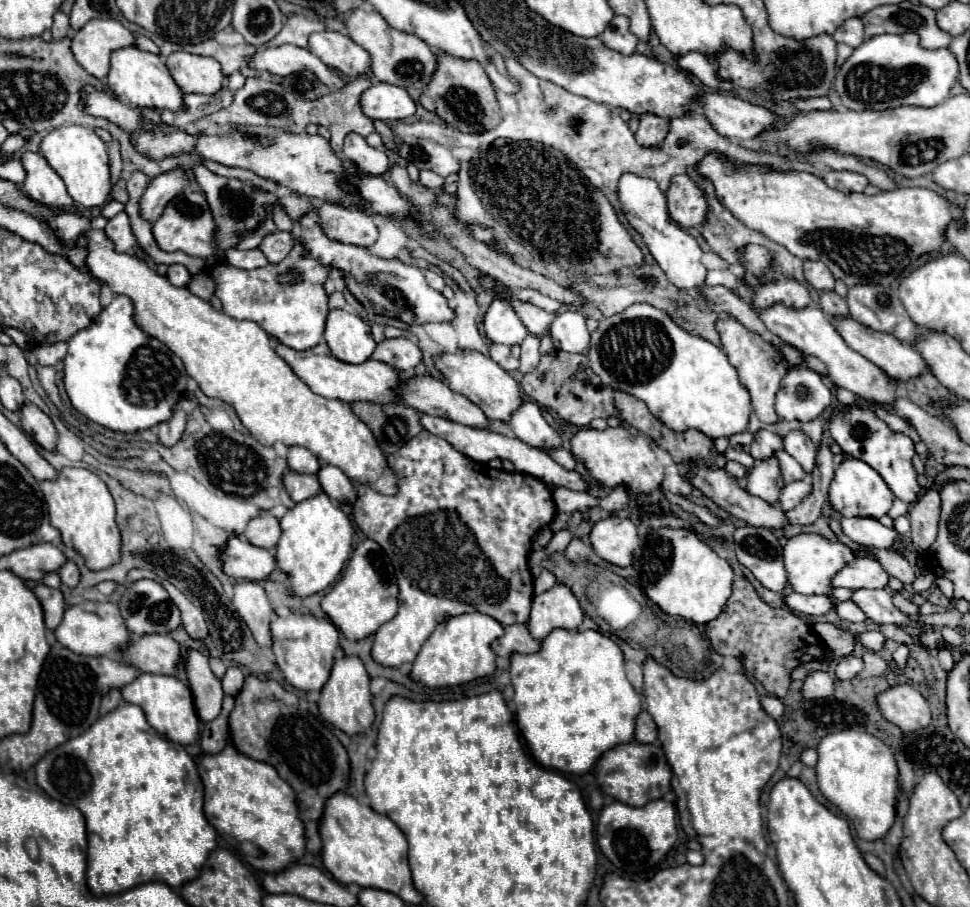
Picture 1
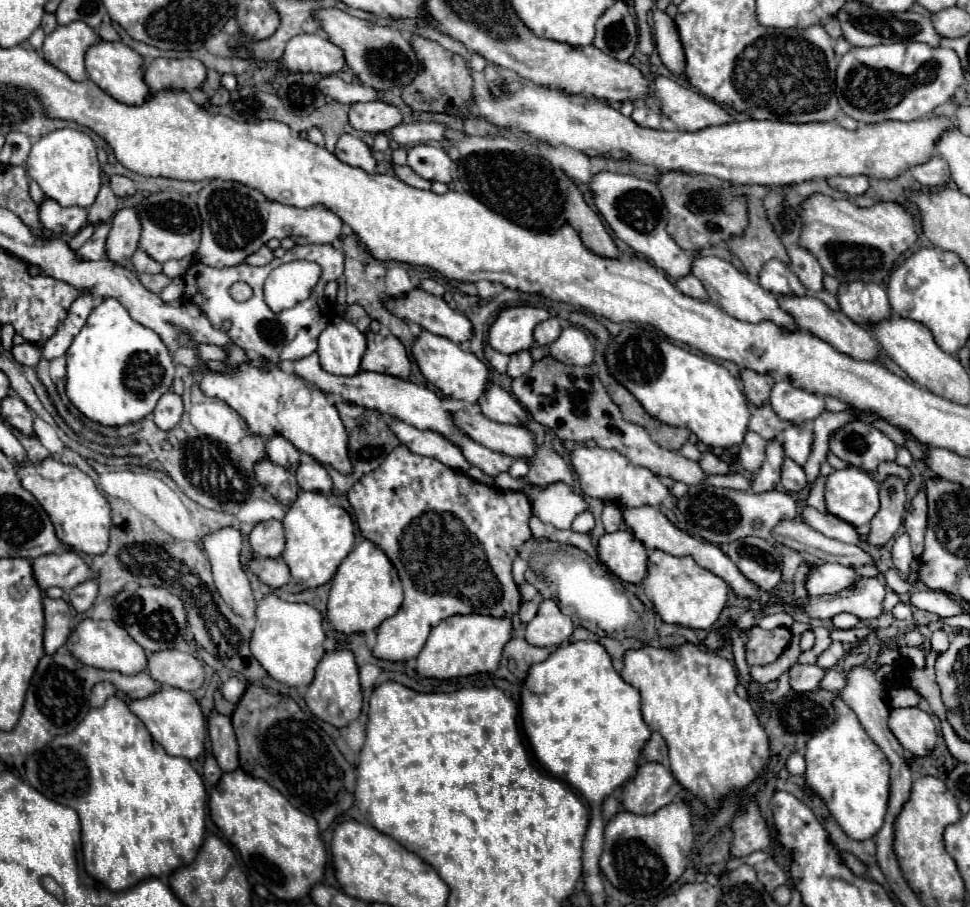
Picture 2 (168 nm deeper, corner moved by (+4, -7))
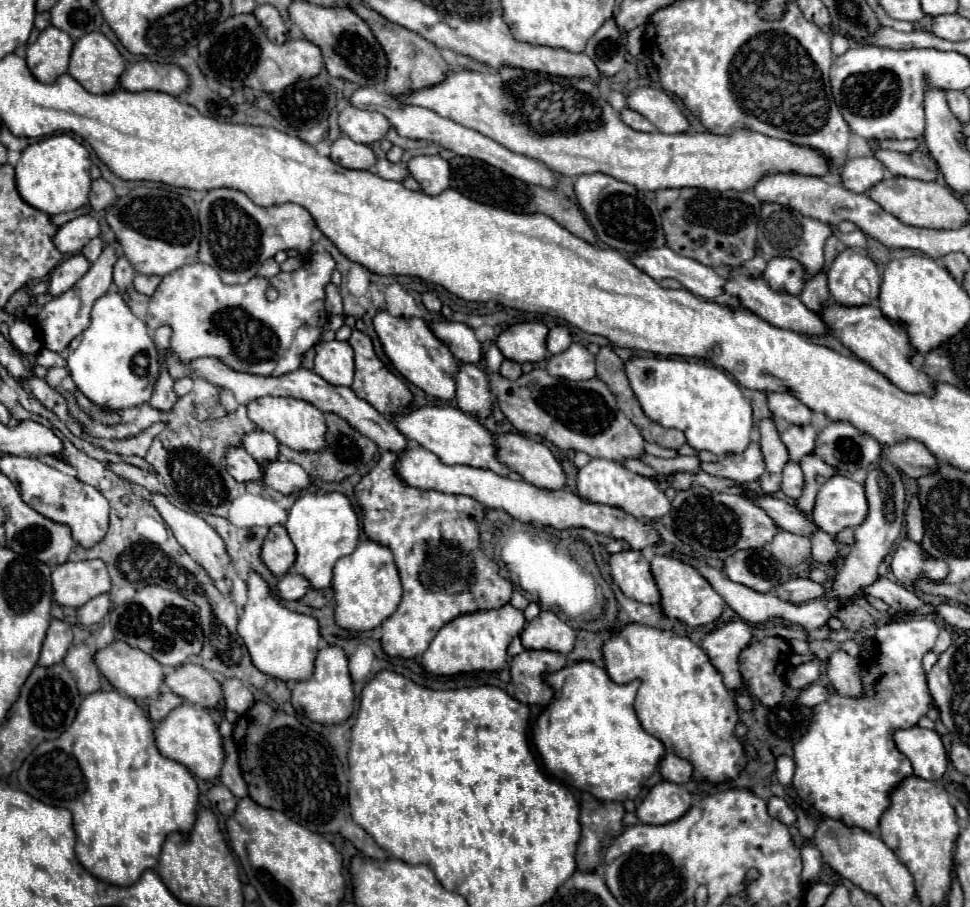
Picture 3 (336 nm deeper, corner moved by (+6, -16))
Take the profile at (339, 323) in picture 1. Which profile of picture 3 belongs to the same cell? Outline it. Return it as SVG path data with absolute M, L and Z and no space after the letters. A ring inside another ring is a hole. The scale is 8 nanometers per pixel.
M320 342L316 346L314 372L328 384L350 386L354 378L354 352L348 342Z

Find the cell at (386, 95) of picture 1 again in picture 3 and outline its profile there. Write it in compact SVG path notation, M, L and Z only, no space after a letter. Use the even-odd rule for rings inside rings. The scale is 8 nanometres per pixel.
M348 104L338 114L338 124L340 124L342 134L346 134L352 140L362 142L362 144L372 144L376 140L384 140L388 128L390 128L386 116L380 116L380 112L358 110L352 104Z

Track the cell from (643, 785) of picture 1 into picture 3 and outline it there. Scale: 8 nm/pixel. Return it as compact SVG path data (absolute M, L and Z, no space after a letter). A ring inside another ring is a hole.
M674 782L656 784L642 804L636 808L636 816L644 824L670 824L682 818L692 806L692 794L686 786Z

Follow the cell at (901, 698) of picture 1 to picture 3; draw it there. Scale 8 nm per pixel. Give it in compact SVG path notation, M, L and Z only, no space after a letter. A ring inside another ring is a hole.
M920 726L898 730L894 734L894 742L898 750L912 762L916 776L936 782L942 780L948 768L948 758L944 744L934 730L926 730Z

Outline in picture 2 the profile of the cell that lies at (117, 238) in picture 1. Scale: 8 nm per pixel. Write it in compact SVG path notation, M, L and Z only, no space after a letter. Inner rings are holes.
M100 223L94 231L94 235L78 249L78 255L82 259L90 259L90 261L96 261L96 259L104 259L106 257L106 237L110 233L110 223Z

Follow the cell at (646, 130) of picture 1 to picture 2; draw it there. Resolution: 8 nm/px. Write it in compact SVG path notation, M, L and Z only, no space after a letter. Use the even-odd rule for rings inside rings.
M638 105L632 113L632 121L640 127L646 127L646 129L660 129L660 115L654 113L650 107L646 105Z

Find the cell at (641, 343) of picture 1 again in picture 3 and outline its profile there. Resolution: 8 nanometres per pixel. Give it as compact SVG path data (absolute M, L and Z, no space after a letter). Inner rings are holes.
M644 354L626 362L626 374L644 414L664 428L684 432L694 450L708 450L724 456L748 448L754 428L752 406L738 384L716 366Z

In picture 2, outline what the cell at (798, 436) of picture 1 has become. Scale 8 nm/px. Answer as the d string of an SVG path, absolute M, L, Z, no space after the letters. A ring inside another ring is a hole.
M792 425L780 435L784 455L796 461L800 467L806 465L806 459L812 451L812 431L804 425Z

